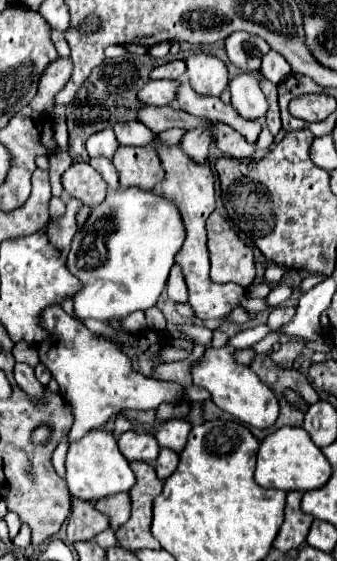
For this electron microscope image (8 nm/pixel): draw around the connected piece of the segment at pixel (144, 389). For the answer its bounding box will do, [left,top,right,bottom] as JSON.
[37,306,181,442]

